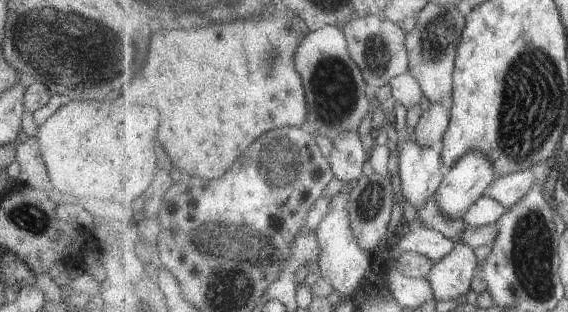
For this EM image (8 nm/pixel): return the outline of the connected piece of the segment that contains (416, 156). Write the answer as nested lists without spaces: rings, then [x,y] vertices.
[[[413,137],[405,143],[399,143],[399,173],[401,178],[402,197],[416,209],[422,209],[444,181],[446,169],[442,155],[431,147],[422,147]]]

